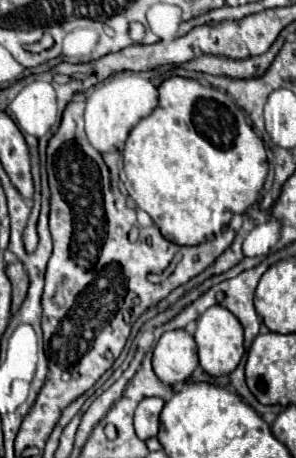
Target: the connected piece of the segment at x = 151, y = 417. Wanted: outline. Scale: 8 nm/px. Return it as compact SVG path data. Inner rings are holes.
M143 398L135 410L135 432L141 440L149 440L159 432L159 412L163 410L161 398Z

